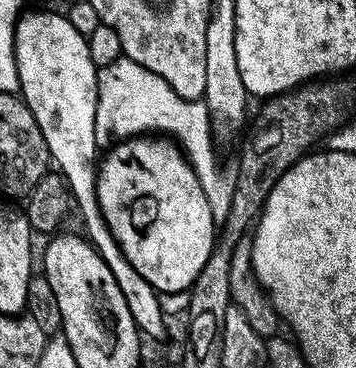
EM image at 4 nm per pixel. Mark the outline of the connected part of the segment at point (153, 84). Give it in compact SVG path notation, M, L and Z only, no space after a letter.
M122 56L115 64L107 64L97 71L95 140L98 147L109 148L134 136L168 136L176 142L193 165L214 219L228 218L235 182L217 167L217 150L213 147L215 131L204 101L179 96L163 76L155 76L143 64Z

